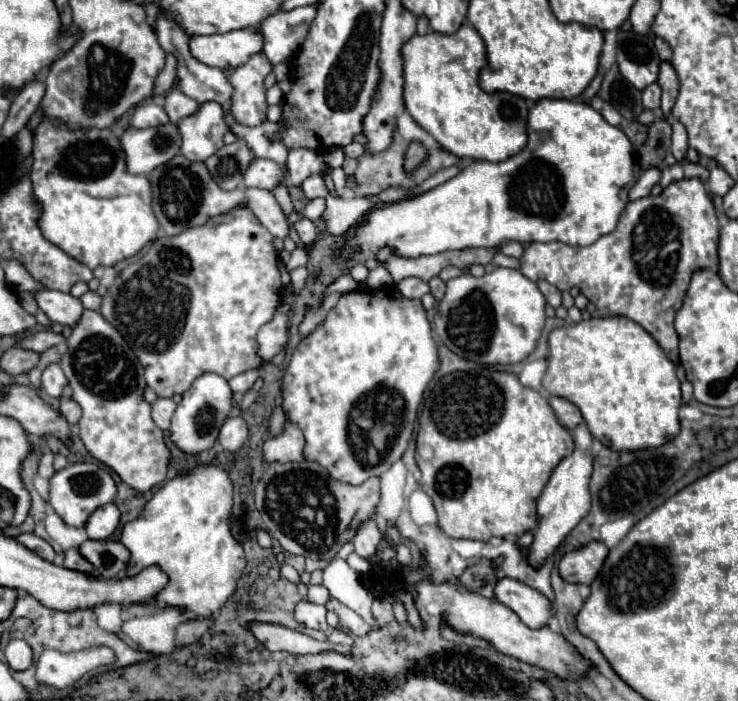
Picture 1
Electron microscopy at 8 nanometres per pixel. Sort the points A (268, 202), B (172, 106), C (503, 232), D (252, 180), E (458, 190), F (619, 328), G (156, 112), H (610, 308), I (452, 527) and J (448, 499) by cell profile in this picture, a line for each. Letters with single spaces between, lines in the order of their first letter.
A
B
C E
D
F
G
H
I J

